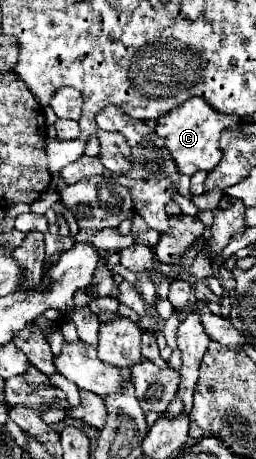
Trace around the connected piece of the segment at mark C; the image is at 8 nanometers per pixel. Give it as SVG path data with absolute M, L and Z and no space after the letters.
M189 98L185 100L181 106L173 108L169 114L161 116L157 120L155 132L157 136L165 138L165 148L169 150L171 158L175 160L175 166L181 174L193 176L197 170L213 170L219 160L221 160L221 152L219 152L219 136L225 128L235 126L239 122L237 116L229 116L229 114L221 114L215 112L213 108L209 108L209 104L203 104L203 100L199 98Z

